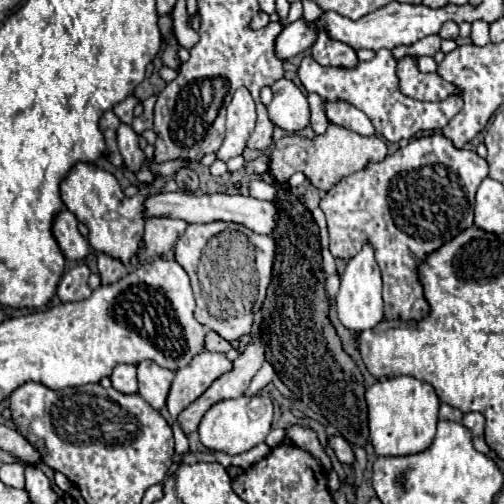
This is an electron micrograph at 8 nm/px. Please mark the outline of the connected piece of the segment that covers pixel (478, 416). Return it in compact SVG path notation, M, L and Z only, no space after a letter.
M467 412L463 414L463 424L473 432L473 442L475 442L475 448L483 454L489 454L489 446L485 444L485 436L483 436L483 430L485 430L485 416L481 412Z

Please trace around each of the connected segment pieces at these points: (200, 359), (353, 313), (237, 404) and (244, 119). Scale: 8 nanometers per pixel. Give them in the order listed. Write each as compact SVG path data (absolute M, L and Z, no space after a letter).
M201 352L193 358L191 366L175 372L171 392L167 398L167 408L173 418L173 436L175 436L175 454L185 454L189 450L187 436L179 428L177 414L197 400L223 372L231 370L231 360L221 352Z
M369 244L363 246L363 250L347 262L347 268L341 276L341 288L335 298L337 316L341 324L351 330L353 334L359 334L363 330L375 328L383 320L383 298L381 298L381 272L373 256L373 248Z
M241 396L235 400L221 400L213 404L201 424L199 424L199 438L201 444L213 452L227 452L231 456L243 454L253 446L265 442L273 420L273 402L269 396Z
M239 88L227 106L225 140L217 152L217 158L227 162L229 158L243 154L247 146L247 136L253 132L253 126L255 126L255 102L247 92L247 88Z

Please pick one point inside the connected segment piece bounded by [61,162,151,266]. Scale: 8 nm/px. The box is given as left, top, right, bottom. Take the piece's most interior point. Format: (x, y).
(115, 222)

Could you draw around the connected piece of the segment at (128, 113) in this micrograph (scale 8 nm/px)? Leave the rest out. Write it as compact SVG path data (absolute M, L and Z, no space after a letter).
M130 95L125 98L123 102L119 102L113 108L113 111L115 114L117 114L121 122L125 122L125 124L131 125L134 119L133 110L135 108L135 104L138 103L140 103L140 101L134 95Z

